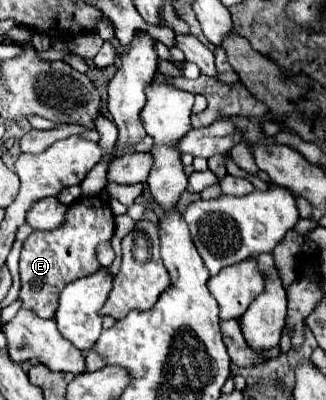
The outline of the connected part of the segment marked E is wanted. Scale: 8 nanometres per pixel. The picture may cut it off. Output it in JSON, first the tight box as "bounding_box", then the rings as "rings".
{"bounding_box":[20,195,114,317],"rings":[[[100,195],[76,199],[68,207],[64,223],[60,227],[50,231],[32,231],[26,237],[20,255],[20,299],[24,307],[34,309],[42,317],[54,317],[60,289],[66,287],[70,281],[92,275],[100,269],[100,263],[96,259],[96,247],[100,243],[110,243],[112,235],[114,215],[108,207],[108,201],[104,201]]]}

